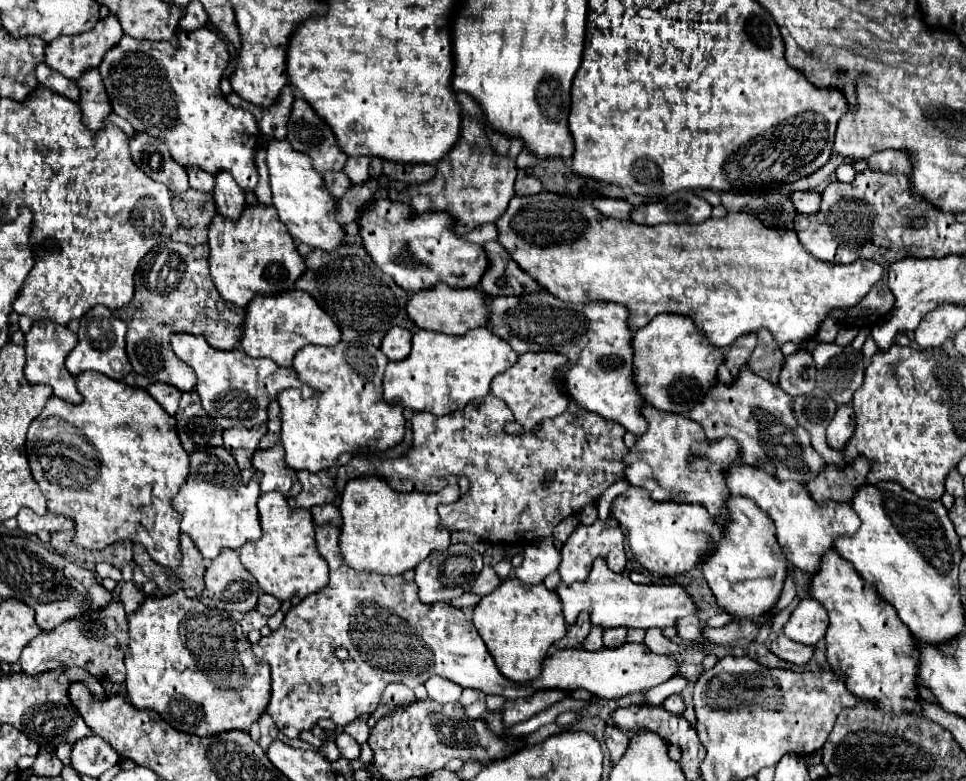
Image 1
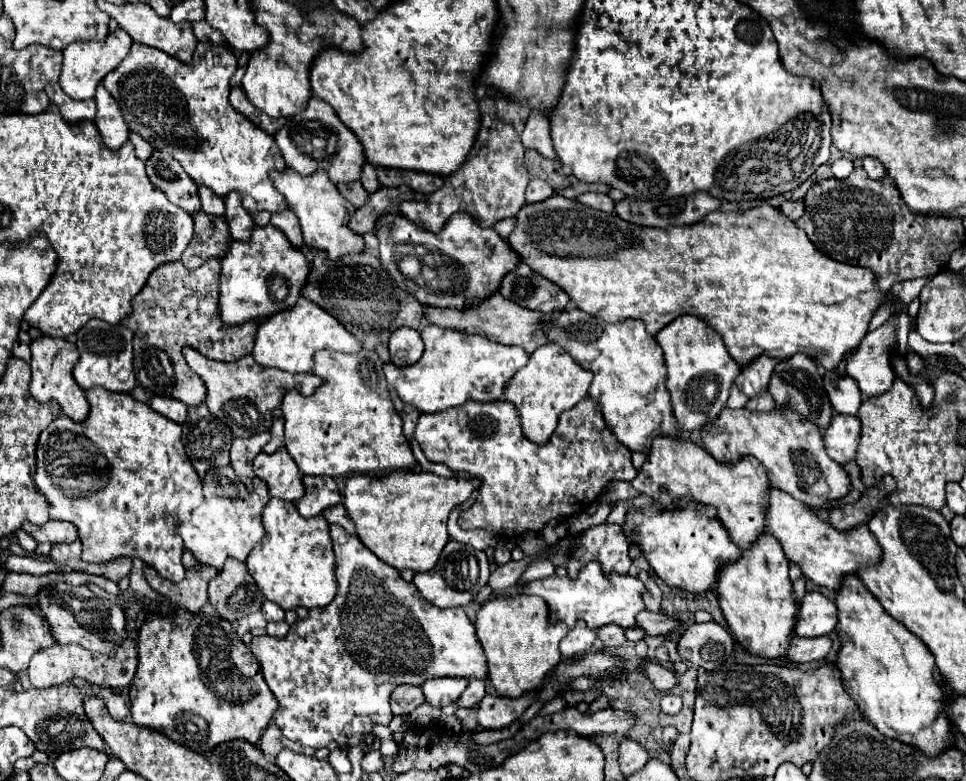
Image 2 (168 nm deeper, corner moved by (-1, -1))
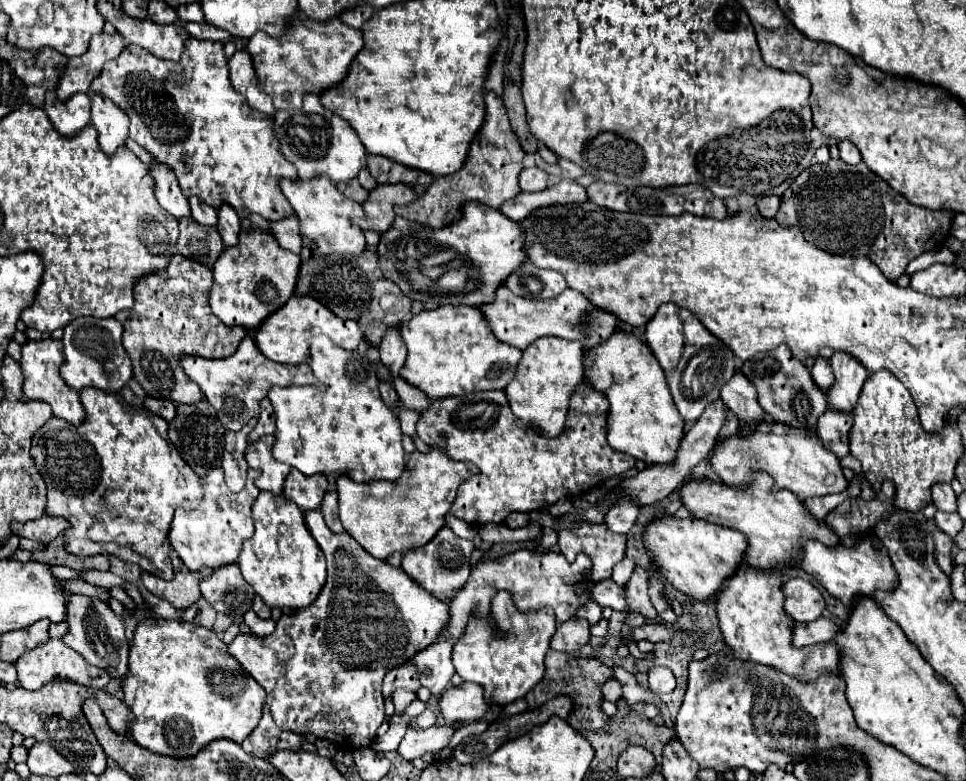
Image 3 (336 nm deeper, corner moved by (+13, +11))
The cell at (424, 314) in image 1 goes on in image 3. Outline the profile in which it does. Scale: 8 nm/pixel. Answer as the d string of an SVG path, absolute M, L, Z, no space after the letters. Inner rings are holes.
M500 287L496 293L496 301L480 309L486 315L486 321L490 323L494 335L502 343L510 343L512 347L518 347L522 351L536 339L548 335L568 341L580 341L582 345L592 349L594 345L600 345L602 341L610 339L618 329L626 331L626 325L616 315L592 305L584 295L580 295L574 289L566 289L562 295L550 301L534 301L534 299L518 297L506 287Z

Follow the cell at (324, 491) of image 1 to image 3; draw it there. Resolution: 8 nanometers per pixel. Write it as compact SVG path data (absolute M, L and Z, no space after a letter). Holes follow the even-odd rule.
M292 469L284 483L284 497L292 499L302 511L312 511L320 509L326 487L328 481L324 475L302 475Z

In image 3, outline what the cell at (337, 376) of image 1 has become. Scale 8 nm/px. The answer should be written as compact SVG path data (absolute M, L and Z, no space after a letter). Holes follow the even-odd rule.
M326 337L314 339L310 367L328 389L288 387L268 395L276 413L274 457L304 475L346 473L352 481L396 481L406 469L402 431L398 417L380 397L374 367L358 351L346 351Z

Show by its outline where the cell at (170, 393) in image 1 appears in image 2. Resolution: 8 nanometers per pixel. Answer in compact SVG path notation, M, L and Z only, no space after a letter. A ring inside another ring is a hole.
M154 395L148 405L158 411L160 415L176 421L176 423L184 423L186 419L186 405L182 401L176 401L172 397L160 397L160 395Z

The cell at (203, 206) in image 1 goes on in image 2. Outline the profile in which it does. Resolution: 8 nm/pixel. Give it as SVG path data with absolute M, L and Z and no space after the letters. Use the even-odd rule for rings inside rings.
M204 211L192 213L194 219L194 237L182 253L182 263L188 269L200 267L208 257L222 257L228 247L230 231L224 217L206 215Z

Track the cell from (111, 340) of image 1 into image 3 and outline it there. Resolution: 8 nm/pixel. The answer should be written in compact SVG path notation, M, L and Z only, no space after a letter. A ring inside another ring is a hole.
M82 317L64 327L64 365L60 369L62 379L74 391L94 387L104 393L118 393L132 377L132 361L122 347L122 323L114 317L94 319Z

